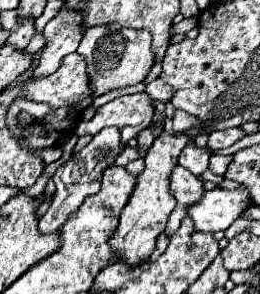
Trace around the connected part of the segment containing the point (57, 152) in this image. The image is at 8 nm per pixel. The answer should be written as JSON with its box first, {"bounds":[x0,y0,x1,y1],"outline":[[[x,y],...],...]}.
{"bounds":[33,147,62,165],"outline":[[[60,147],[36,150],[36,151],[33,151],[33,153],[36,155],[40,155],[40,157],[42,157],[45,165],[49,165],[53,162],[56,162],[62,156],[62,150]]]}

